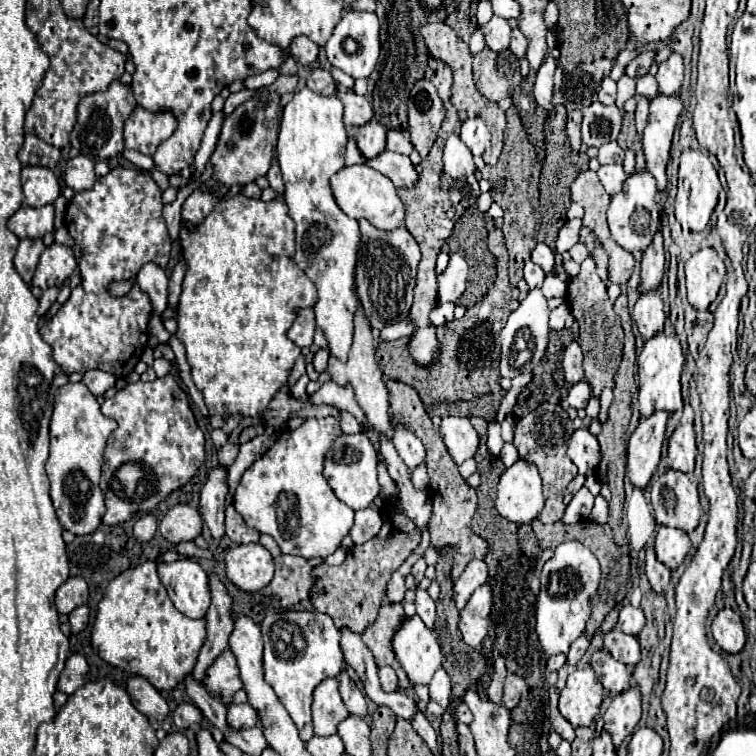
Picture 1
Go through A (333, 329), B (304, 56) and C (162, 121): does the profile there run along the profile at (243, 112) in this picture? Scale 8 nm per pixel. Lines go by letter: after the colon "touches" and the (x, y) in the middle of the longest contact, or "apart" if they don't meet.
A: touches (278, 131)
B: apart
C: apart

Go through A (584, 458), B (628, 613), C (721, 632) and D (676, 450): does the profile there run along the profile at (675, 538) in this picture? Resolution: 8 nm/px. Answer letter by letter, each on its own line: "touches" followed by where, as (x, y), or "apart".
A: apart
B: apart
C: apart
D: apart

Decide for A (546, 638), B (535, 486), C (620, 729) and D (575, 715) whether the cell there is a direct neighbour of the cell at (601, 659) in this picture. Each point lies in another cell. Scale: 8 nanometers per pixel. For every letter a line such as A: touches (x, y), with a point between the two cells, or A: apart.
A: apart
B: apart
C: touches (622, 691)
D: touches (597, 678)

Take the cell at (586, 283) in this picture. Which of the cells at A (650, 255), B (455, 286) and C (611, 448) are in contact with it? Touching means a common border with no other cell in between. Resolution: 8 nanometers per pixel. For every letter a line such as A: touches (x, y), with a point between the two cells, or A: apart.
A: apart
B: apart
C: touches (623, 342)

